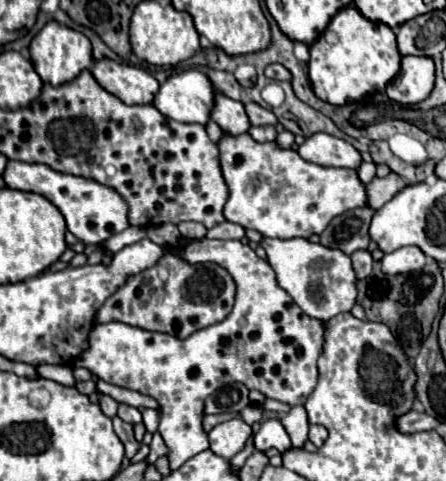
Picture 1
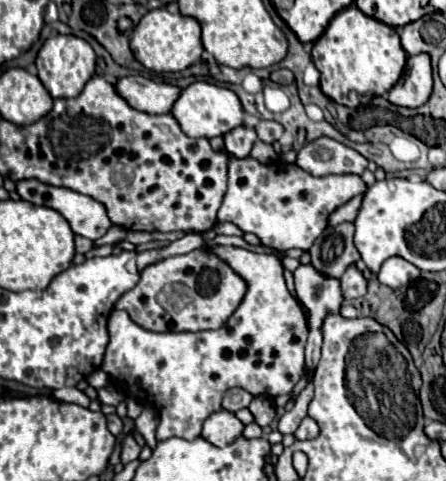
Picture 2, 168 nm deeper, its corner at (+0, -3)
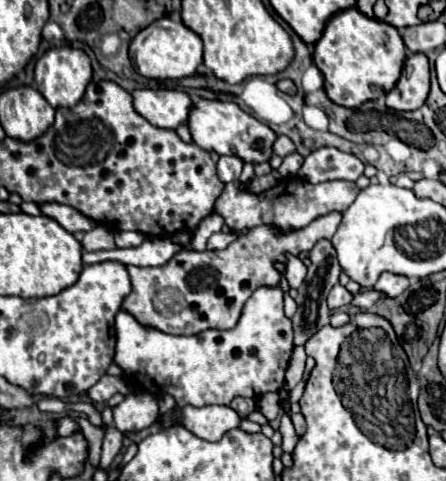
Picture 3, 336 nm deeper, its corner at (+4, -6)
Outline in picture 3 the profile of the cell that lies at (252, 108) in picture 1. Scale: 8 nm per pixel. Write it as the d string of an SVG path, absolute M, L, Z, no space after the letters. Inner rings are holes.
M277 136L277 142L275 142L275 154L285 158L287 154L293 154L295 152L295 144L287 138L287 136Z

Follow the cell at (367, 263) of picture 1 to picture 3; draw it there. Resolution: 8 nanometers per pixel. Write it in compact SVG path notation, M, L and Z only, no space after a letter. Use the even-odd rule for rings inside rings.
M335 284L333 288L331 288L331 292L329 292L329 296L327 296L327 306L329 306L329 310L337 310L337 308L341 308L341 306L347 306L349 302L351 302L351 294L341 286L341 284Z

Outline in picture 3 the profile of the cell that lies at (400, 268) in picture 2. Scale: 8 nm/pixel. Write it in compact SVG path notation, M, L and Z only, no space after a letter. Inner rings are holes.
M383 272L375 284L377 292L383 292L387 296L399 296L405 288L409 286L409 278L407 276L399 276L399 274L391 274L391 272Z

